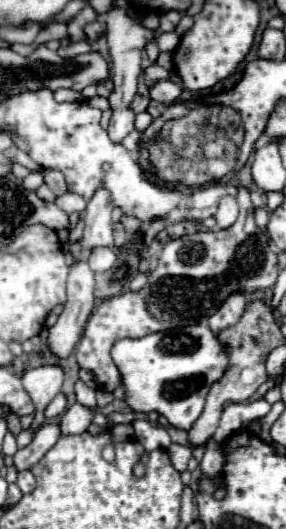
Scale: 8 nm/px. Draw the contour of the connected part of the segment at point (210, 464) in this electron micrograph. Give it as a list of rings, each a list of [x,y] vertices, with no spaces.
[[[209,438],[207,444],[205,444],[203,460],[201,460],[203,474],[207,474],[207,476],[219,476],[221,474],[221,468],[223,468],[223,462],[225,462],[225,456],[223,456],[217,440]]]

